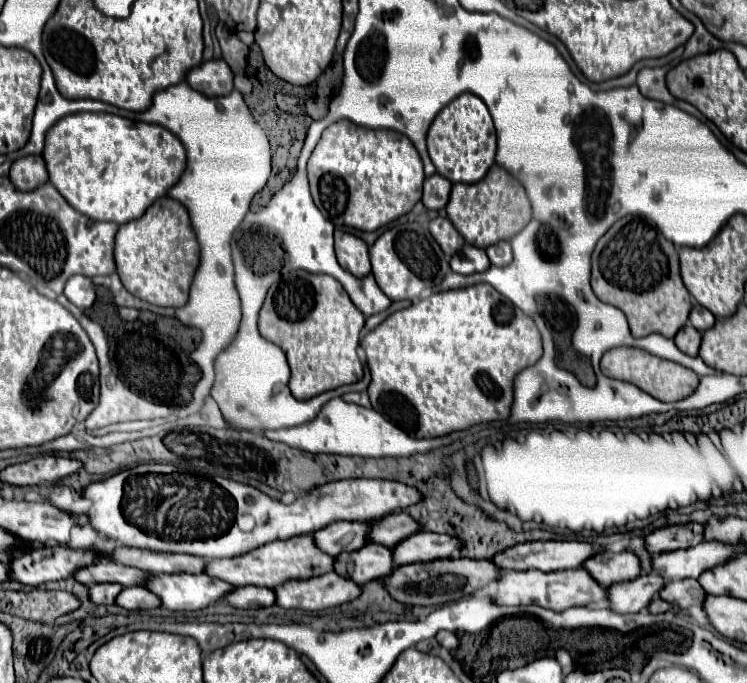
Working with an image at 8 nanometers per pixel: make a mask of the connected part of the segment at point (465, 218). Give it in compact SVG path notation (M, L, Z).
M492 165L486 177L478 183L472 183L472 185L456 183L452 187L446 213L452 225L466 239L466 243L480 249L486 249L488 245L494 245L496 241L504 241L504 239L510 241L532 219L532 207L522 183L516 181L500 165Z

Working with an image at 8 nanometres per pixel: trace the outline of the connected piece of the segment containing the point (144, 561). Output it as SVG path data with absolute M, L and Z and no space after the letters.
M124 547L114 549L112 559L132 565L144 571L150 571L154 575L160 573L204 573L206 559L192 557L192 555L178 555L178 553L160 553L160 551L148 551L148 549L136 549L136 547Z

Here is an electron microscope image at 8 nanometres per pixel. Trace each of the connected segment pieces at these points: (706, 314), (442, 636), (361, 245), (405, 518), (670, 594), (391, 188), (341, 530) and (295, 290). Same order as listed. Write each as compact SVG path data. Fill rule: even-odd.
M694 305L692 313L690 313L690 323L698 329L698 331L706 331L708 327L712 327L716 323L716 317L702 305Z
M440 631L436 635L436 641L446 649L456 649L458 647L458 637L452 631Z
M336 231L336 257L342 269L354 273L354 277L366 277L370 273L370 257L368 257L368 245L346 231Z
M396 511L380 521L372 521L370 541L382 543L386 547L396 547L400 541L404 541L414 531L422 531L420 523L412 519L406 511Z
M684 579L684 581L668 583L660 591L660 597L680 609L688 609L692 605L702 605L706 599L706 593L696 579Z
M342 119L332 123L308 161L310 191L316 207L334 225L376 231L406 215L422 197L424 169L412 141L388 129L368 129Z
M334 521L332 525L328 525L328 527L312 533L312 537L314 537L316 545L318 545L322 551L326 551L328 555L334 555L334 557L336 557L336 555L340 555L342 551L352 553L352 551L356 551L356 549L362 549L362 547L368 543L368 523L360 523L360 521Z
M292 271L274 283L260 311L260 333L276 343L290 363L290 391L296 399L310 399L364 377L358 357L360 331L366 317L354 307L344 287L330 275Z

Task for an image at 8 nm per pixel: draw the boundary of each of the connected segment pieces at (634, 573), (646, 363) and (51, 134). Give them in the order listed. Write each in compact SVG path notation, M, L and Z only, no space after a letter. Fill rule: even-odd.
M602 551L596 557L588 559L584 567L590 571L592 577L596 577L596 581L602 587L630 581L640 575L640 559L632 551L622 551L622 553Z
M634 347L610 349L602 357L600 367L602 367L602 373L606 377L632 383L632 385L640 387L642 391L650 393L652 397L656 397L658 401L680 401L680 399L692 395L696 391L696 385L700 383L700 377L694 371L690 371L690 369L678 365L678 363L672 363L672 361L660 359L656 355L650 355L648 351L634 349Z
M74 113L60 119L46 135L42 157L50 173L50 183L76 211L94 221L112 221L118 225L142 217L158 197L166 195L174 183L180 181L186 169L186 149L174 133L162 125L132 121L110 113Z

